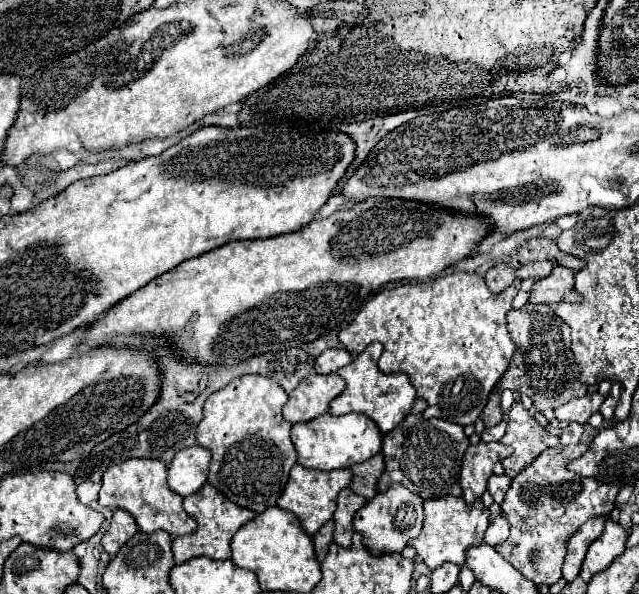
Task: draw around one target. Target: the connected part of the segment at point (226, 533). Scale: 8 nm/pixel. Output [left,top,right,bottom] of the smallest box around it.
[173,483,255,563]

